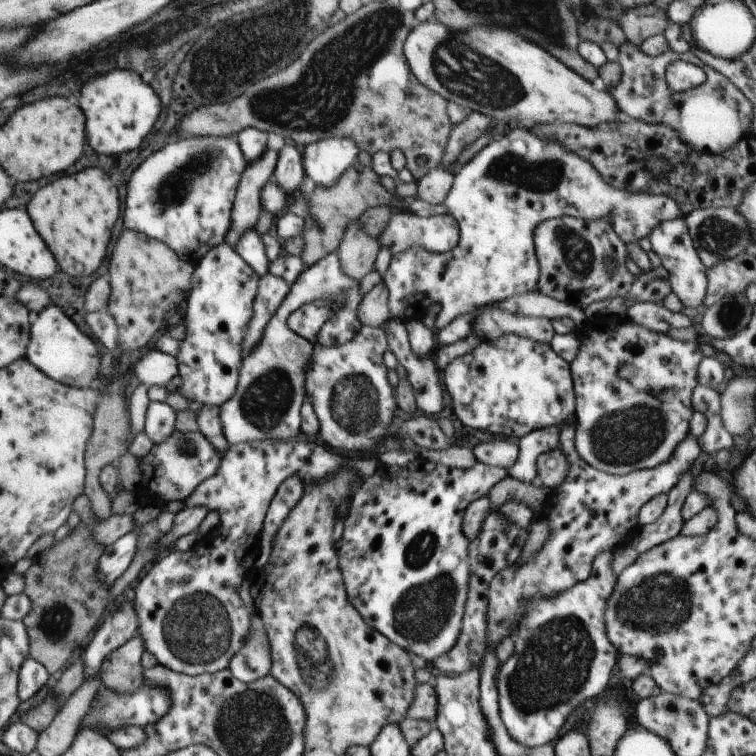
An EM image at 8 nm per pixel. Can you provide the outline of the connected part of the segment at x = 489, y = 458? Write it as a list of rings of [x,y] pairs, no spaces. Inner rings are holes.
[[[505,438],[481,442],[471,450],[476,460],[485,463],[485,466],[503,469],[509,468],[517,460],[518,455],[516,440]]]

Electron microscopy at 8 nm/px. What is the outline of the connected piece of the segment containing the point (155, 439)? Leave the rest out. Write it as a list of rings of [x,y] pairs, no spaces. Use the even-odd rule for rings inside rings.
[[[150,401],[147,404],[144,416],[145,436],[151,440],[151,444],[157,446],[173,432],[175,412],[165,403]]]

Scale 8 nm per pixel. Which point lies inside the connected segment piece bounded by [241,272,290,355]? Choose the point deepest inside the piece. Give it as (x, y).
(271, 290)

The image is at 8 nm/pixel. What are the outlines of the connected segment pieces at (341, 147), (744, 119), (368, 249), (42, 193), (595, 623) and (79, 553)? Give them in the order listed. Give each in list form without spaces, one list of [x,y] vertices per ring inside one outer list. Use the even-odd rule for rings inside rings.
[[[331,137],[304,145],[299,151],[302,156],[303,172],[314,186],[333,186],[339,180],[341,172],[345,172],[355,162],[357,144],[351,138]]]
[[[623,42],[618,46],[616,60],[620,66],[620,79],[615,86],[607,86],[609,94],[616,101],[616,106],[624,119],[632,118],[646,122],[668,126],[677,132],[677,136],[685,144],[695,144],[695,152],[719,154],[732,148],[744,134],[750,132],[752,103],[730,80],[719,74],[690,50],[684,53],[665,51],[659,56],[646,55],[631,42]],[[673,61],[687,61],[698,66],[705,75],[704,81],[695,88],[677,92],[667,83],[667,68]]]
[[[355,221],[345,229],[344,238],[336,253],[344,273],[359,282],[365,274],[375,268],[379,243],[377,239],[365,234]]]
[[[81,170],[41,188],[29,202],[29,214],[33,214],[33,222],[37,222],[37,230],[41,230],[53,254],[57,254],[61,271],[74,277],[86,276],[105,260],[109,232],[119,216],[117,190],[103,170]]]
[[[613,551],[601,553],[587,580],[564,593],[528,603],[520,632],[508,636],[513,641],[513,654],[496,674],[497,702],[505,730],[521,746],[535,748],[555,740],[569,712],[587,698],[595,700],[609,682],[617,650],[607,640],[603,614],[615,584],[612,560]]]
[[[81,524],[67,538],[42,551],[39,560],[25,573],[24,593],[32,602],[31,612],[24,620],[29,634],[29,657],[43,663],[50,674],[59,672],[68,658],[77,656],[81,642],[104,620],[110,589],[99,578],[99,562],[104,552],[105,546]]]

